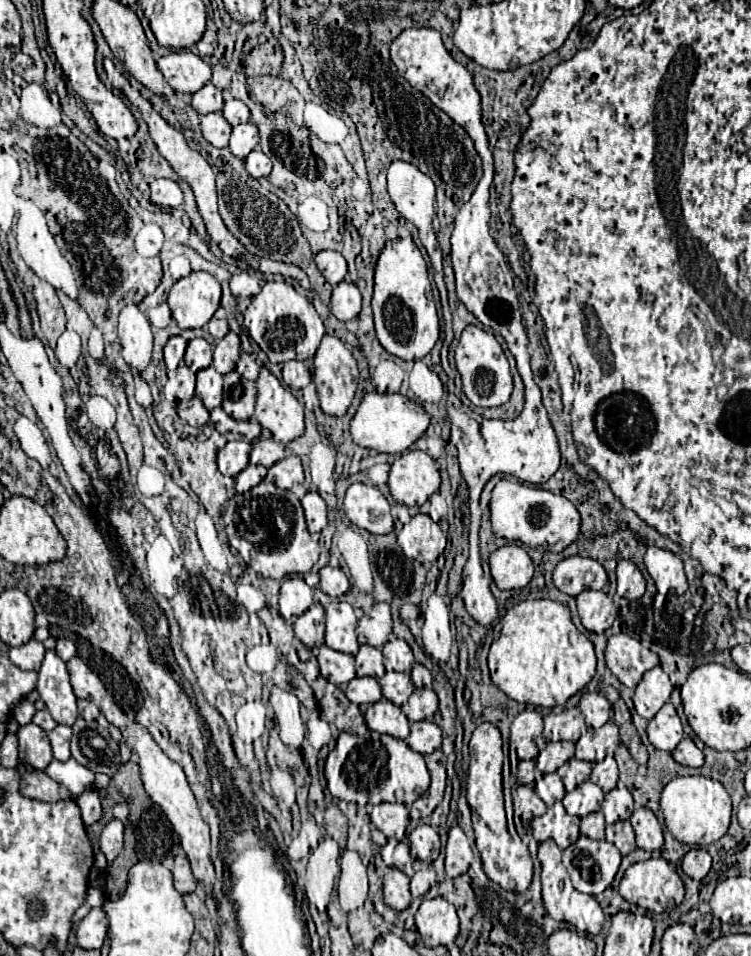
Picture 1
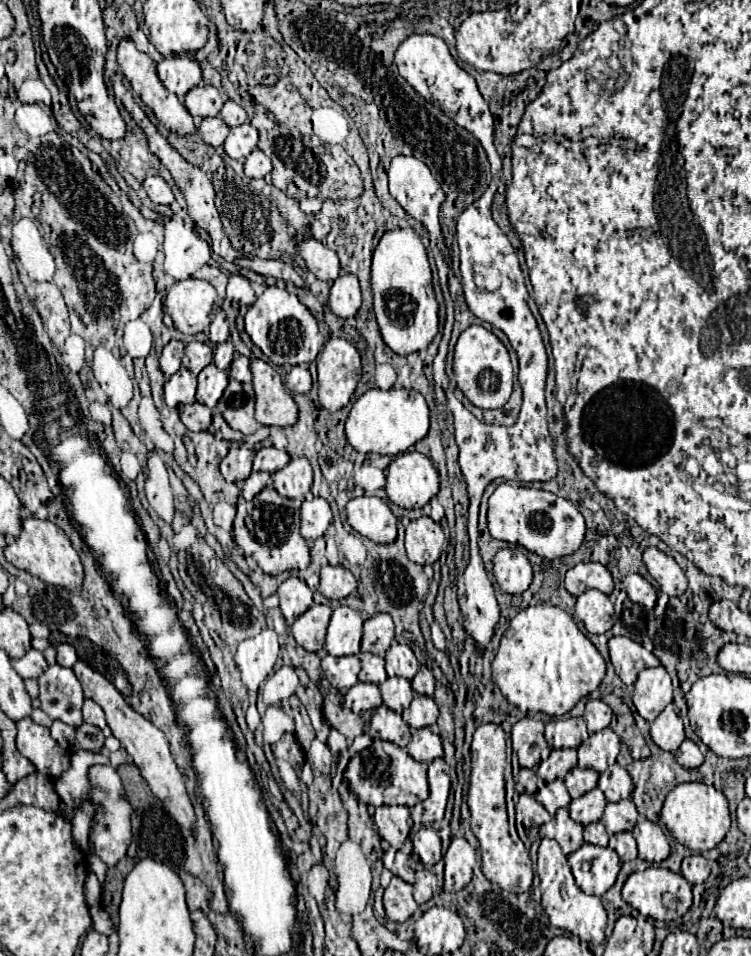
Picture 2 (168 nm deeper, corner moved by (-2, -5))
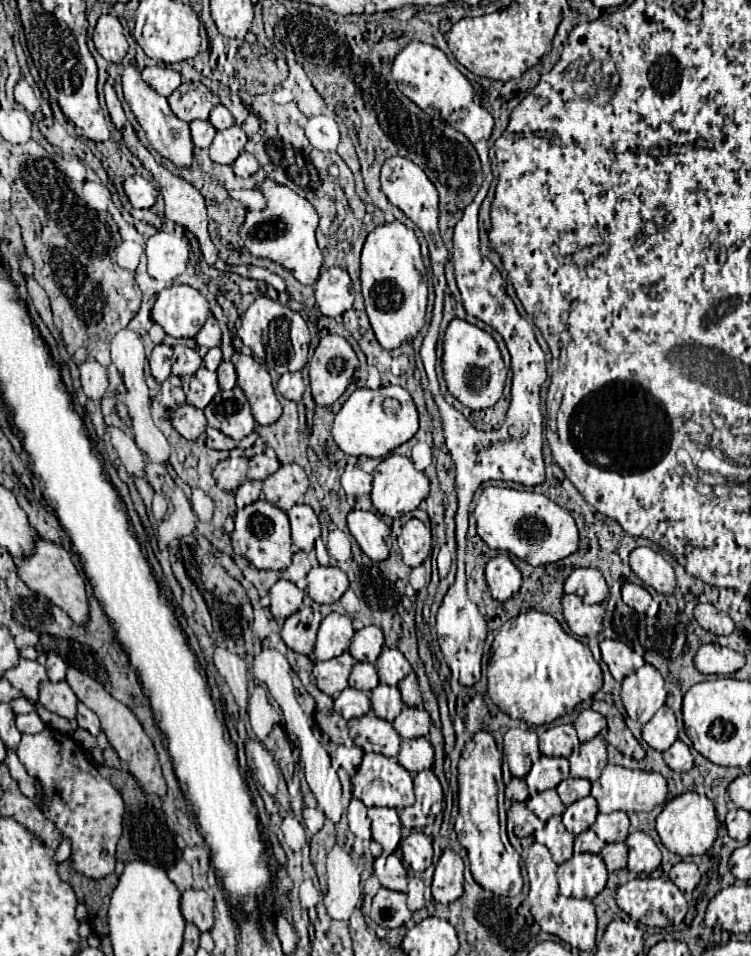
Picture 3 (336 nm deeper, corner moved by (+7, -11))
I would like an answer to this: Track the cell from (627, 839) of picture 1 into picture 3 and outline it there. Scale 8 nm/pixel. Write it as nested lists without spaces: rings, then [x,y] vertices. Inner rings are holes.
[[[623,842],[605,844],[605,848],[599,852],[599,856],[603,858],[609,872],[627,866],[627,846]]]

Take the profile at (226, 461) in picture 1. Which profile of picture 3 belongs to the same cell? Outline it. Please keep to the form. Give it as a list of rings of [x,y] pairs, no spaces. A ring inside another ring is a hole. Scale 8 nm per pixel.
[[[229,456],[217,464],[213,470],[217,486],[221,490],[235,492],[243,480],[247,478],[247,458],[245,456]]]

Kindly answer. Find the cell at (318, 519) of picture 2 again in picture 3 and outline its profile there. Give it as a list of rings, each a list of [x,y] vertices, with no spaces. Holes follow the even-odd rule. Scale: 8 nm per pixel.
[[[295,504],[287,512],[291,520],[291,540],[299,550],[313,550],[315,538],[321,536],[321,522],[319,516],[307,504]]]

